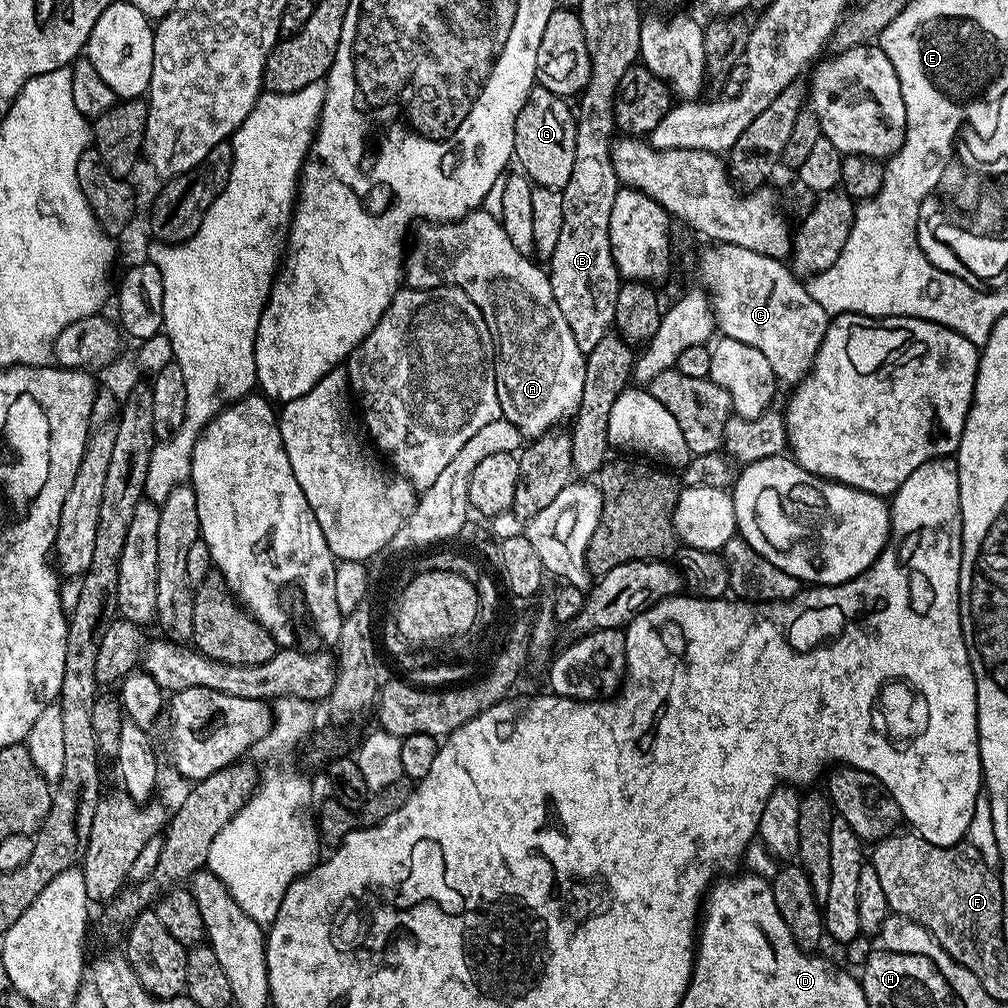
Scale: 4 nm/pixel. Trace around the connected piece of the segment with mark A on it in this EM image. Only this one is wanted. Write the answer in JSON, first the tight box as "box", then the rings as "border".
{"box":[404,210,586,437],"border":[[[477,210],[455,222],[421,223],[411,237],[410,247],[404,257],[404,280],[409,288],[456,285],[486,309],[496,335],[496,380],[500,414],[524,437],[539,437],[545,432],[559,429],[563,420],[568,422],[573,419],[582,401],[586,353],[578,346],[566,318],[562,316],[562,310],[558,310],[547,271],[535,259],[522,255],[515,248],[497,217]]]}

